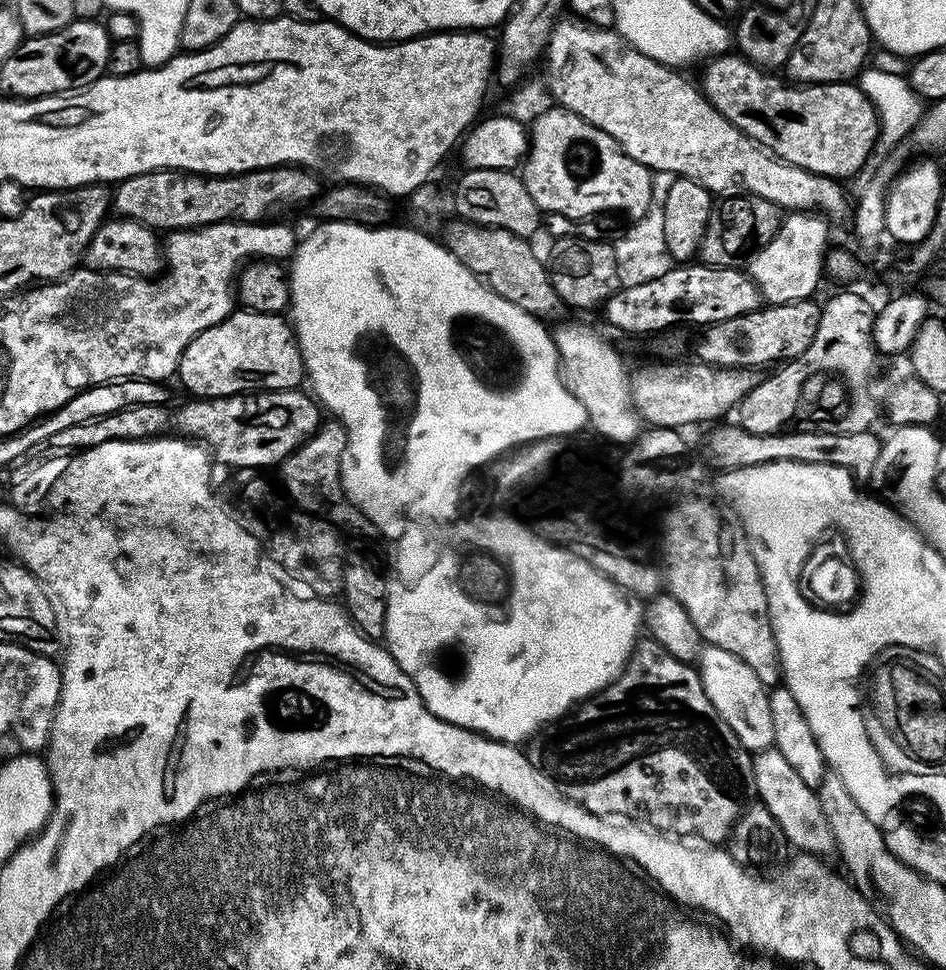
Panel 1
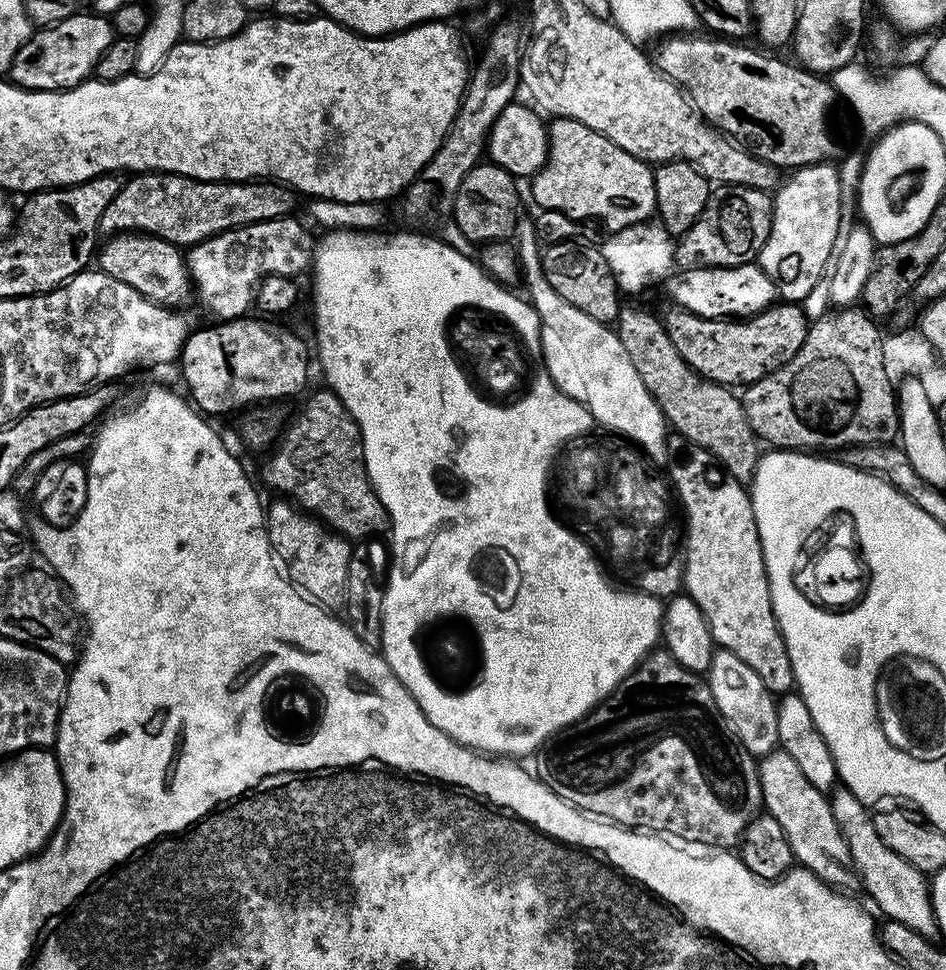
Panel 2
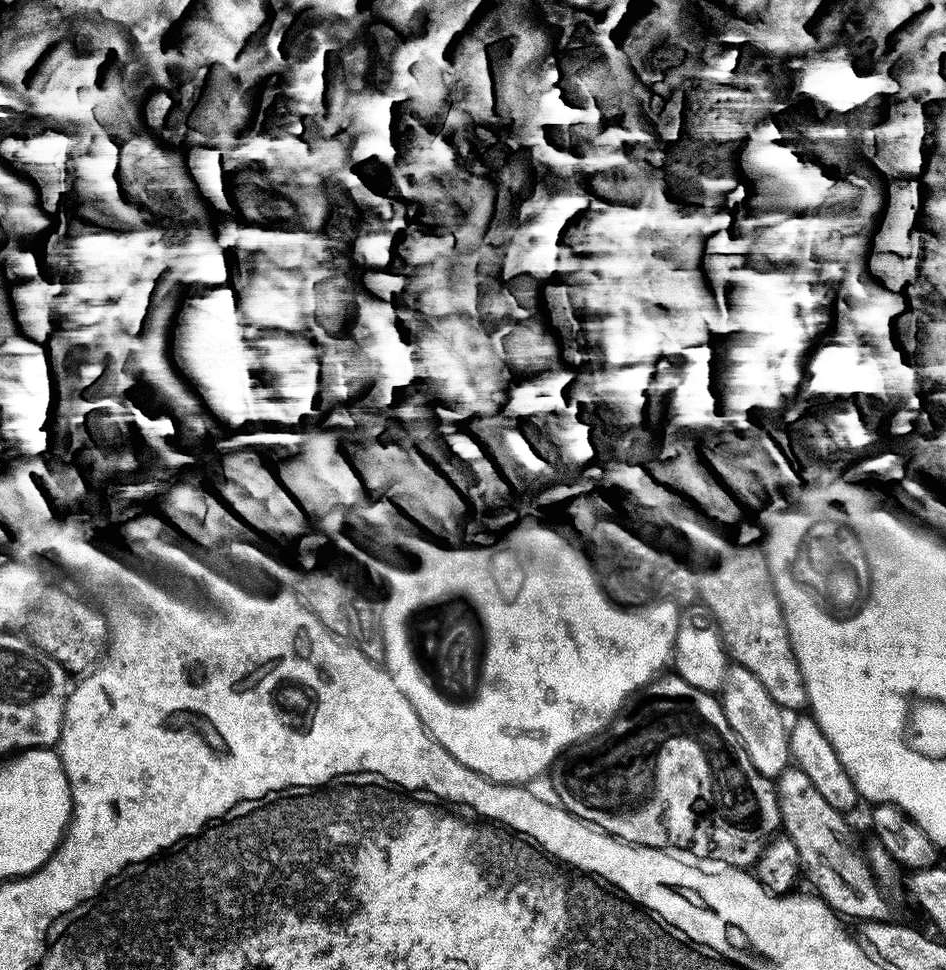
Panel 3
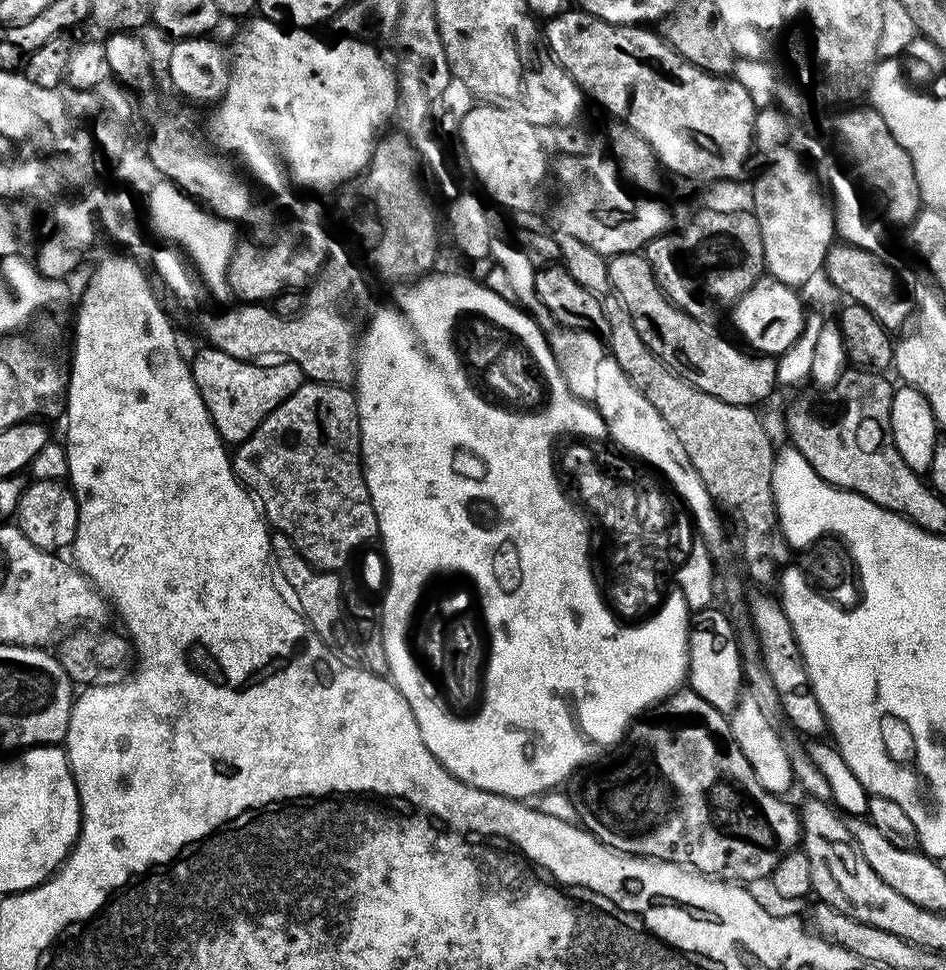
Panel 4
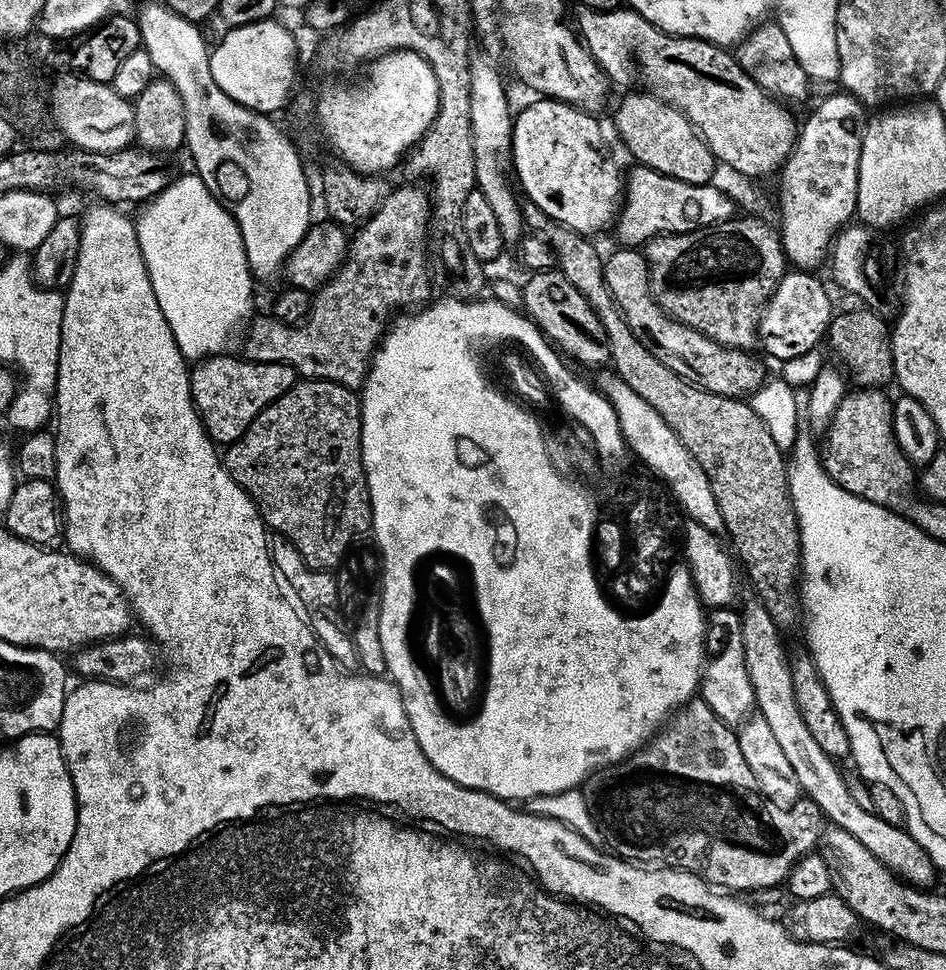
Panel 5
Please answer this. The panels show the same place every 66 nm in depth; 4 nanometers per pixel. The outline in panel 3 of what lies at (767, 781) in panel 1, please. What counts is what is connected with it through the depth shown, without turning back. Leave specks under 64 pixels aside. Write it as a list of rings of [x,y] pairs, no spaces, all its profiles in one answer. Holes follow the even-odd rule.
[[[789,766],[775,777],[774,787],[776,790],[776,799],[780,801],[780,823],[787,837],[792,839],[796,850],[798,850],[801,865],[812,872],[818,868],[828,868],[846,887],[850,888],[855,894],[856,906],[854,914],[861,920],[868,922],[879,922],[891,917],[890,908],[885,898],[880,894],[880,886],[872,869],[867,864],[867,859],[856,852],[852,838],[848,832],[848,826],[844,820],[845,813],[834,806],[830,806],[822,798],[822,794],[814,788],[813,782],[806,776],[799,766]]]

